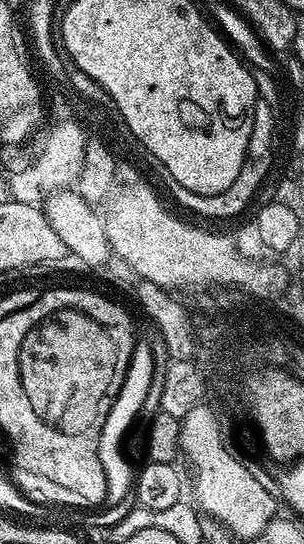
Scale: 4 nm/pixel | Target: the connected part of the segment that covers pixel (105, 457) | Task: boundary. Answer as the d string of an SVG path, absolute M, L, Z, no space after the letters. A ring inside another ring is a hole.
M142 338L133 347L130 364L127 374L123 380L123 386L118 396L112 402L111 411L108 413L106 424L99 438L99 459L103 464L103 471L106 472L107 496L105 505L116 506L122 503L126 496L131 495L134 486L134 468L132 470L127 458L122 452L122 442L126 432L132 424L139 419L142 404L148 393L153 374L152 352L147 339Z

